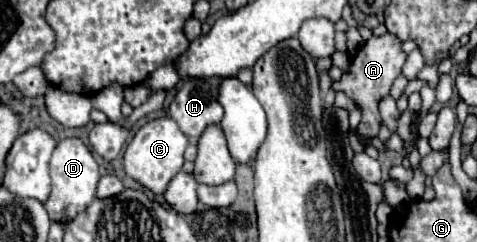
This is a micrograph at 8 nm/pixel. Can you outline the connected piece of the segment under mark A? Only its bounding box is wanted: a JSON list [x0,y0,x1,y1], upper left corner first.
[334,34,406,138]

